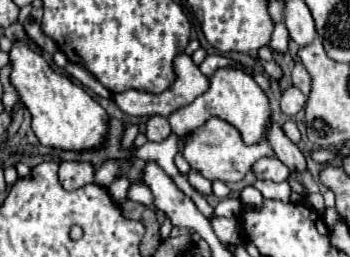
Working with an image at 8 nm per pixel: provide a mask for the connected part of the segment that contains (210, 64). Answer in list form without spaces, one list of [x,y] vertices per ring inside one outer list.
[[[212,54],[205,58],[199,68],[205,76],[213,76],[219,68],[227,67],[229,64],[234,64],[234,61],[220,54]]]

